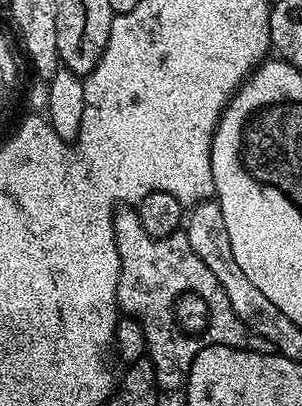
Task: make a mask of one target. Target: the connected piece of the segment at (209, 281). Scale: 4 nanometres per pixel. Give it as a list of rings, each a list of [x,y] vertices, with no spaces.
[[[126,206],[115,211],[114,237],[122,271],[118,279],[118,306],[127,317],[137,319],[143,330],[166,330],[166,322],[170,320],[170,302],[172,298],[186,294],[184,290],[204,290],[204,294],[212,290],[208,296],[212,298],[212,304],[216,304],[212,316],[216,316],[218,326],[210,324],[210,338],[206,342],[206,348],[213,344],[227,344],[229,348],[239,348],[242,344],[260,344],[258,351],[271,351],[268,341],[249,332],[240,318],[236,318],[232,302],[228,302],[228,294],[224,294],[224,286],[220,286],[220,282],[216,282],[216,274],[212,274],[212,270],[208,270],[204,262],[200,262],[185,231],[173,232],[168,238],[159,240],[152,238],[144,230],[144,226],[140,226],[137,211]]]

